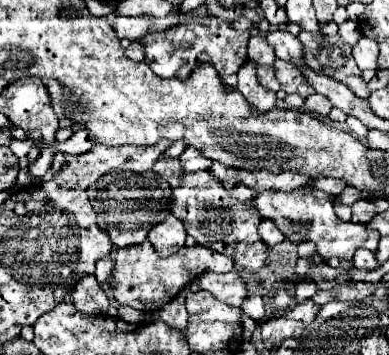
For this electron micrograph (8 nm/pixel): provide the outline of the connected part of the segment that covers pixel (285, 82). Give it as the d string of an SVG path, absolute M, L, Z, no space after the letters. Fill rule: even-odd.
M277 59L273 67L275 67L277 79L281 81L281 89L285 93L297 93L301 97L309 97L309 95L316 93L311 85L307 85L307 81L303 79L301 71L293 63L287 63L287 61Z

